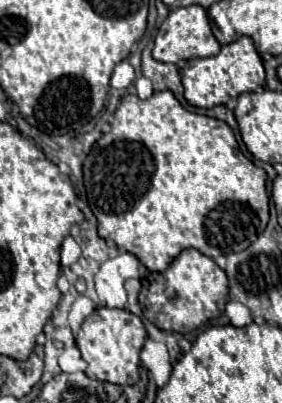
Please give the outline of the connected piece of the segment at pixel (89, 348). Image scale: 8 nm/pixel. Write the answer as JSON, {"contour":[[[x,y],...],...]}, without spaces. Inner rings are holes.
{"contour":[[[96,308],[92,316],[84,320],[76,334],[76,346],[86,360],[86,376],[102,382],[112,382],[120,386],[130,386],[138,382],[140,372],[140,350],[146,342],[148,334],[142,320],[128,310],[112,310],[112,308]]]}

